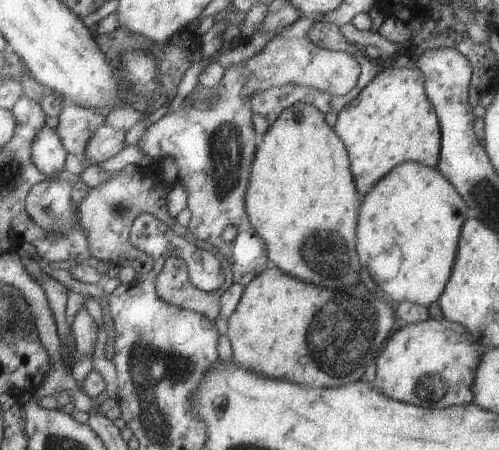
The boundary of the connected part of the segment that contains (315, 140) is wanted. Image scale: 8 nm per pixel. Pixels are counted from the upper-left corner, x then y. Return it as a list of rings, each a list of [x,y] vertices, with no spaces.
[[[296,102],[278,116],[266,134],[259,137],[246,188],[245,206],[252,228],[266,244],[271,266],[296,280],[342,288],[358,282],[360,260],[356,252],[356,220],[362,197],[354,184],[346,146],[326,124],[325,116],[312,104]]]

